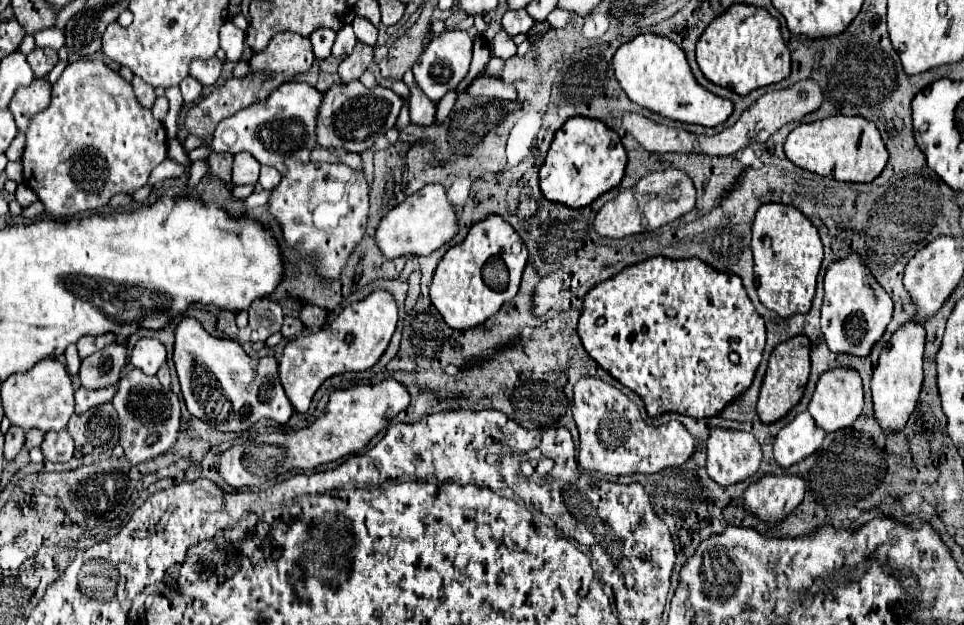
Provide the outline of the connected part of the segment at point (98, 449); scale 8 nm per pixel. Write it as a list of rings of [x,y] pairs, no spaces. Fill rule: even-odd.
[[[111,402],[95,406],[83,414],[73,414],[67,430],[75,440],[79,454],[103,454],[119,442],[117,412]]]

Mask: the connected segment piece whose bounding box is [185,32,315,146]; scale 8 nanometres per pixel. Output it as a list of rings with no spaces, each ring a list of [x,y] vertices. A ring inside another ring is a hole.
[[[283,32],[283,34],[273,36],[273,40],[265,48],[265,52],[253,54],[253,58],[249,62],[251,68],[249,68],[249,74],[245,78],[227,80],[221,88],[213,90],[211,96],[203,98],[193,108],[189,108],[189,112],[185,116],[185,128],[195,136],[207,138],[207,146],[209,146],[209,140],[213,136],[213,128],[217,126],[217,120],[231,116],[233,112],[241,110],[245,104],[251,104],[253,100],[265,100],[265,96],[269,96],[269,92],[273,92],[273,88],[279,88],[283,82],[293,80],[301,72],[307,72],[311,68],[313,60],[315,58],[313,58],[309,38],[299,36],[295,32]]]

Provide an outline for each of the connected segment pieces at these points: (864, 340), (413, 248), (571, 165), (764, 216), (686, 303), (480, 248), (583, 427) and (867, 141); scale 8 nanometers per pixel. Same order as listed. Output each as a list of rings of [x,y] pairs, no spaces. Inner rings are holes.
[[[849,254],[829,266],[825,274],[825,298],[821,306],[821,332],[827,348],[835,354],[851,354],[865,358],[871,354],[877,340],[883,336],[891,322],[893,300],[889,294],[869,276],[869,268],[861,264],[857,254]]]
[[[427,184],[423,190],[407,196],[401,204],[385,214],[377,228],[377,244],[387,258],[431,254],[443,244],[447,244],[459,232],[457,214],[447,200],[447,190],[441,184]]]
[[[571,118],[555,134],[547,158],[539,170],[539,186],[547,200],[569,208],[583,208],[601,194],[617,188],[627,166],[627,152],[619,136],[601,120]]]
[[[763,204],[753,222],[753,256],[757,294],[765,308],[783,318],[807,314],[817,288],[817,274],[823,260],[823,244],[817,228],[797,208],[787,204]],[[763,236],[771,236],[771,246],[763,248]]]
[[[649,258],[601,282],[583,300],[577,332],[587,354],[615,380],[633,390],[643,400],[649,416],[661,416],[665,412],[691,418],[719,416],[727,404],[749,388],[765,348],[765,322],[751,304],[741,278],[719,272],[697,258]],[[731,352],[741,356],[739,366],[731,364]]]
[[[489,216],[487,220],[477,222],[467,238],[461,244],[451,246],[441,258],[429,284],[431,302],[447,326],[455,330],[475,328],[517,294],[525,264],[527,248],[521,236],[503,218]]]
[[[581,378],[575,386],[573,398],[573,420],[579,430],[579,464],[585,470],[601,472],[605,476],[621,474],[657,474],[663,468],[681,466],[691,458],[695,442],[685,426],[677,420],[671,420],[661,426],[647,424],[639,408],[617,388],[605,384],[597,378]]]
[[[831,116],[799,124],[785,142],[785,156],[799,168],[841,182],[873,182],[887,164],[887,148],[875,124],[861,116]]]

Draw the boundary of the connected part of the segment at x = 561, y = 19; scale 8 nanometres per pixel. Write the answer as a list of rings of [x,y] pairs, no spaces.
[[[555,8],[549,16],[547,16],[547,20],[549,20],[549,24],[553,26],[553,28],[563,28],[567,22],[569,22],[569,12],[563,12],[561,8]]]

